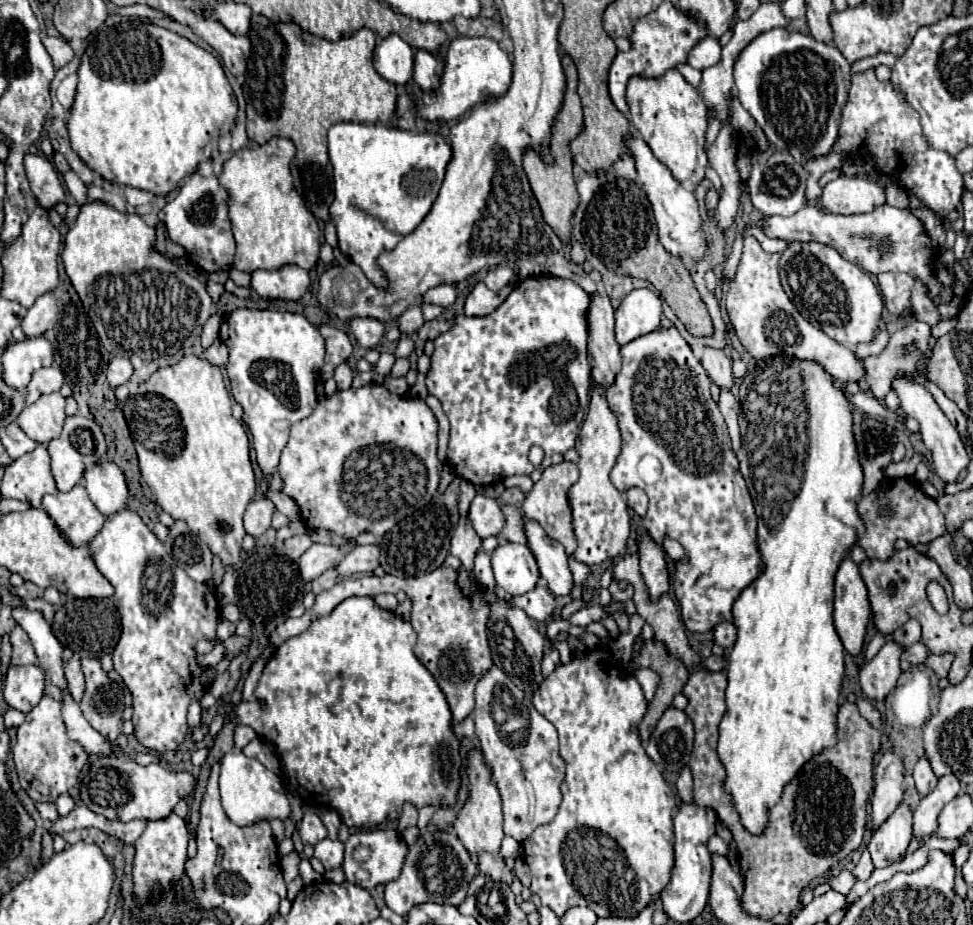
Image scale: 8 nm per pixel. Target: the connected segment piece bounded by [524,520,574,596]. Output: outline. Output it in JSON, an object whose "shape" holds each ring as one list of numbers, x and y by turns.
{"shape":[[524,520,524,532,528,538,528,546,536,556,540,576,548,582,548,588,556,596,568,596,574,590,572,572,568,566,568,554,562,544,550,540,538,522]]}

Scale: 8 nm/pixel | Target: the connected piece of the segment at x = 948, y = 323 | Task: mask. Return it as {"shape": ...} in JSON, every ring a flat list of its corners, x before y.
{"shape":[[957,318,942,319,936,326,932,327,931,335,934,339,951,332,957,323]]}

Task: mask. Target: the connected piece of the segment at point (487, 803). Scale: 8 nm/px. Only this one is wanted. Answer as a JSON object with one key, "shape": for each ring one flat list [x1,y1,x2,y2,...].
{"shape":[[474,750,470,754,468,774,470,774,470,802,464,804,464,808,460,810,458,818,454,820,454,830,456,830,458,838,462,840,462,844,466,846,466,850,470,854,478,856,478,872,480,874,490,876,494,882,512,884,514,872,506,866,504,856,500,854,500,846,502,846,502,838,504,838,500,794,498,794,498,788,490,780,490,770,486,768,486,764,482,760,480,750]]}

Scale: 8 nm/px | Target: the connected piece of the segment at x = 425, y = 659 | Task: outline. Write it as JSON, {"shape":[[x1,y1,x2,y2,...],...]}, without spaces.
{"shape":[[440,566,434,572,416,578,396,578,396,576,362,576,340,580,332,590,326,590,316,596,316,604,306,610,300,618,288,618,284,624,276,628,270,636,274,646,282,646,286,640,306,632,306,628,322,616,328,616,342,600,352,596,378,596,378,594,396,594,406,592,412,602,412,626,418,632,418,642,414,646,414,654,418,660,432,672,438,686,446,694,450,704,454,724,462,722,474,710,474,688,478,684,478,676,492,668,490,646,486,636,486,624,490,618,490,602,484,600,484,590,476,580,474,572,468,572,464,566,450,568]]}

